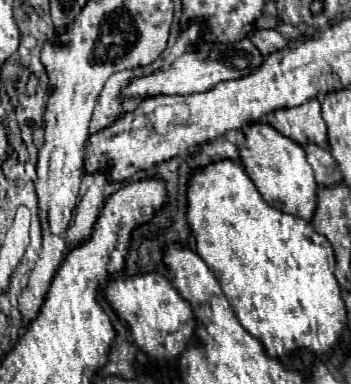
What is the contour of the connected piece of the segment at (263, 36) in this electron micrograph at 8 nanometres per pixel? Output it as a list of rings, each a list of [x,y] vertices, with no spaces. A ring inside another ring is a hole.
[[[256,30],[250,34],[250,42],[262,52],[262,56],[268,56],[286,46],[286,40],[276,30]]]

